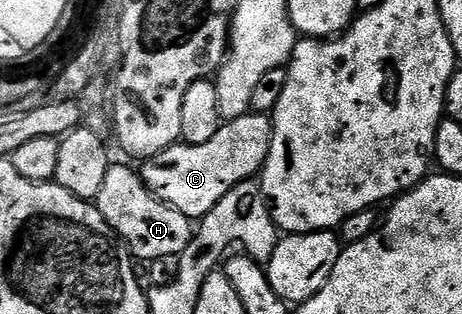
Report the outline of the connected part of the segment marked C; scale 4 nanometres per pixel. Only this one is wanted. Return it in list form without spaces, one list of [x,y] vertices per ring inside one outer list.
[[[249,112],[233,122],[224,122],[206,144],[177,144],[158,152],[158,156],[143,159],[144,167],[139,167],[138,173],[155,198],[186,217],[199,220],[212,211],[234,184],[255,179],[263,171],[271,147],[271,117]]]

